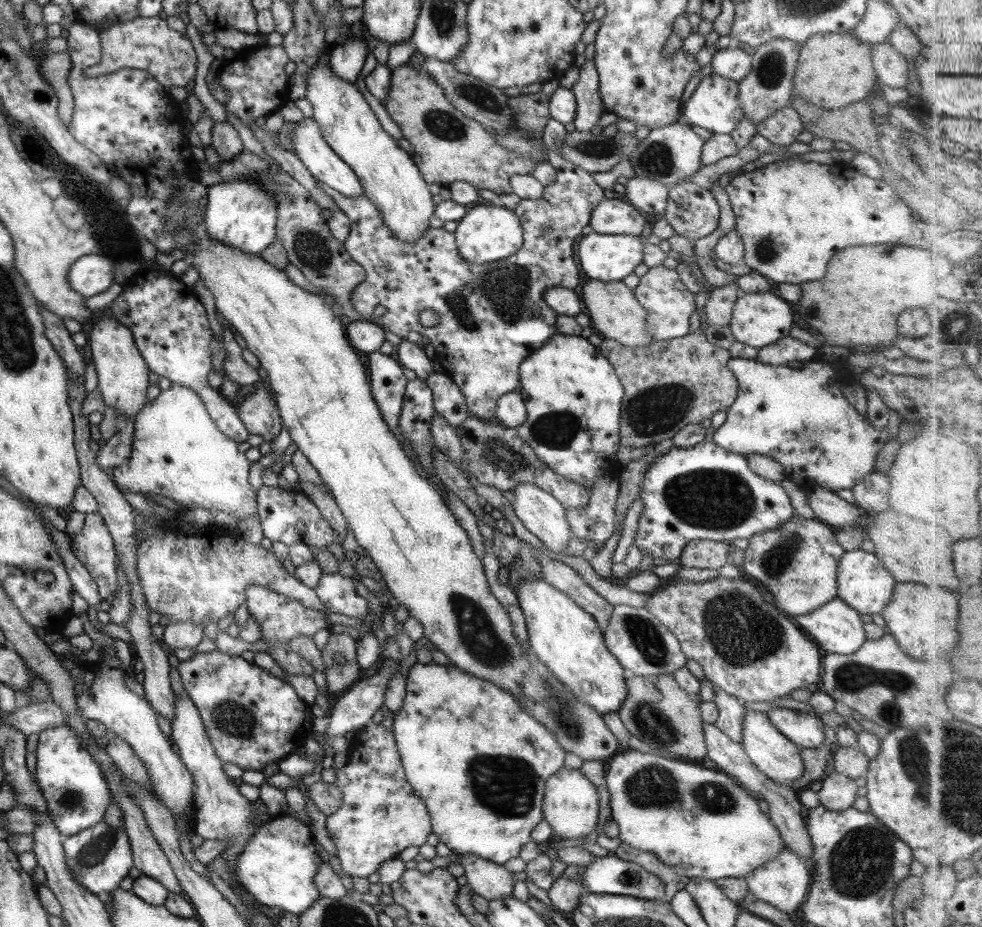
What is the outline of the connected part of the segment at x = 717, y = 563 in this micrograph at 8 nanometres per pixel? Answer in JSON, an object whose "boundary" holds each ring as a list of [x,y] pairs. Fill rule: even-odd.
{"boundary":[[[710,540],[691,541],[686,544],[680,562],[686,568],[709,568],[718,570],[731,560],[732,545]]]}

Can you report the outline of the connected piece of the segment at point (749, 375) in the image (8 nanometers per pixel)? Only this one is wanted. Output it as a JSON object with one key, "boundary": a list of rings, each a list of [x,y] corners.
{"boundary":[[[731,358],[728,368],[738,379],[739,393],[727,411],[726,421],[716,429],[713,441],[734,454],[769,456],[783,466],[786,478],[793,480],[806,492],[817,488],[836,492],[852,489],[857,482],[876,472],[874,461],[878,451],[888,442],[887,429],[876,430],[868,420],[854,409],[842,394],[842,387],[855,381],[844,361],[809,361],[804,367],[793,369],[787,365],[771,365]]]}

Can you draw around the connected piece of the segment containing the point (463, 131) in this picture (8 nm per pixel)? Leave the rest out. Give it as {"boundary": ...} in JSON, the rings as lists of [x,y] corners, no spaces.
{"boundary":[[[404,65],[394,68],[391,72],[390,92],[384,99],[384,108],[390,118],[399,125],[404,138],[410,142],[413,151],[412,160],[422,178],[430,186],[437,184],[440,187],[448,187],[454,182],[466,182],[472,184],[478,190],[492,190],[496,194],[510,194],[512,187],[510,179],[515,175],[528,175],[534,172],[537,164],[529,156],[518,156],[506,150],[497,143],[494,133],[488,132],[477,120],[472,120],[458,111],[444,95],[444,90],[438,87],[432,77],[423,70],[414,70],[410,66]]]}

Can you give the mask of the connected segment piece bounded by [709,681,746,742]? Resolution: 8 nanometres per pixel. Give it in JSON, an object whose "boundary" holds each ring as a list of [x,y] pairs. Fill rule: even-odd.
{"boundary":[[[709,681],[714,690],[713,703],[717,706],[719,717],[715,725],[733,741],[742,740],[742,719],[746,708],[739,698],[723,691],[716,683]]]}

